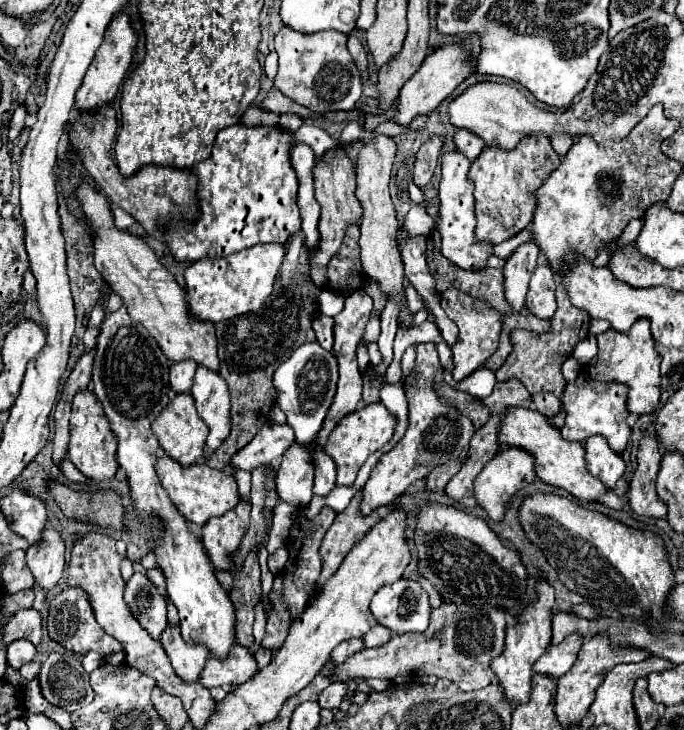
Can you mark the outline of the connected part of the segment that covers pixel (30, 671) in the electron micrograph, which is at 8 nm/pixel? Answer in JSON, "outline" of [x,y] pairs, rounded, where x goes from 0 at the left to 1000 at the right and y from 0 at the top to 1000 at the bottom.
{"outline":[[[41,907],[41,910],[35,910],[35,912],[29,915],[29,923],[32,923],[32,929],[35,929],[38,934],[47,934],[47,932],[56,926],[58,915],[60,910],[56,910],[56,907]]]}

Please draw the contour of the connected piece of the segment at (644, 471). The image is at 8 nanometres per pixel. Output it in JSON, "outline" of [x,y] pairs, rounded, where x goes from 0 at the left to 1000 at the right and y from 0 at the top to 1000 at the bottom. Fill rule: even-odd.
{"outline":[[[939,600],[930,627],[933,627],[933,638],[921,658],[918,690],[933,707],[971,710],[974,690],[968,690],[968,685],[962,682],[959,668],[956,668],[965,630],[968,630],[959,600]]]}

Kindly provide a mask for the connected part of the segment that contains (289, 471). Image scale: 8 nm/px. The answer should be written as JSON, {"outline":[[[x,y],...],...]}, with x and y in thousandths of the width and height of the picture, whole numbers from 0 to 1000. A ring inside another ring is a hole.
{"outline":[[[436,603],[412,622],[409,641],[404,647],[404,674],[409,685],[442,696],[456,685],[456,660],[459,660],[459,614],[442,614]]]}

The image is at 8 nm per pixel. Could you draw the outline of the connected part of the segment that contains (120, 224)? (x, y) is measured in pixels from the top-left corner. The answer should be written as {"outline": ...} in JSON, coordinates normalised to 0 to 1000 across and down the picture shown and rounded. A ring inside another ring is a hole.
{"outline":[[[164,285],[164,296],[167,296],[167,310],[177,315],[186,315],[199,304],[187,290],[181,290],[178,285]]]}

